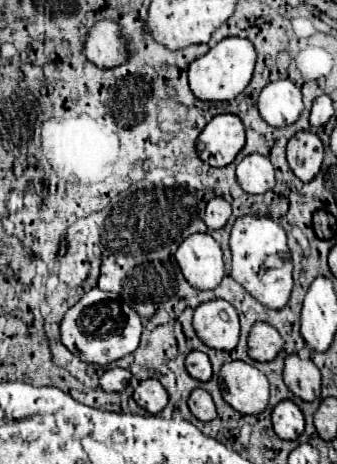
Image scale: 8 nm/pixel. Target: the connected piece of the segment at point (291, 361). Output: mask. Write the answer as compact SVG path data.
M289 355L285 359L283 379L295 397L299 397L303 401L313 401L319 397L321 373L311 359L301 359L299 355Z

